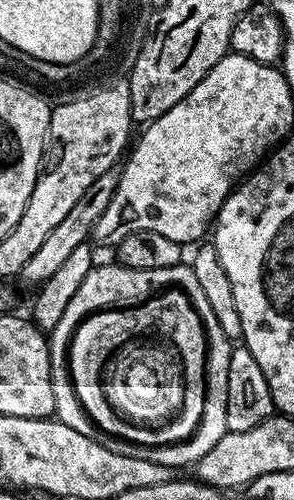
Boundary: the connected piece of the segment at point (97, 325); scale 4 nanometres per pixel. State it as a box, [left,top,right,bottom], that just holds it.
[68,289,208,447]

